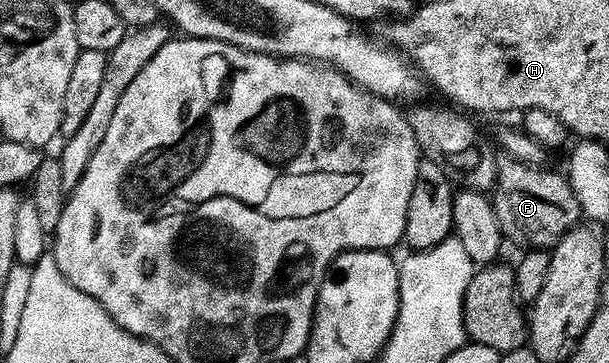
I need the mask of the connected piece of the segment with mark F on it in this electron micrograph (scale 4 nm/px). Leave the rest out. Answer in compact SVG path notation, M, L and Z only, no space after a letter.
M511 158L501 159L496 165L496 187L490 192L494 214L498 214L501 237L517 244L520 250L550 250L582 220L580 203L567 175L559 176L544 167Z

